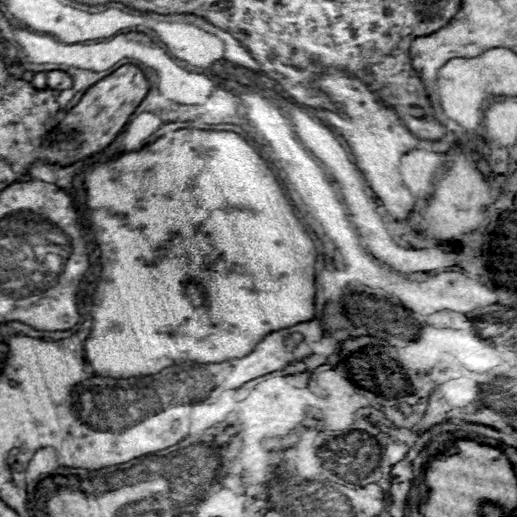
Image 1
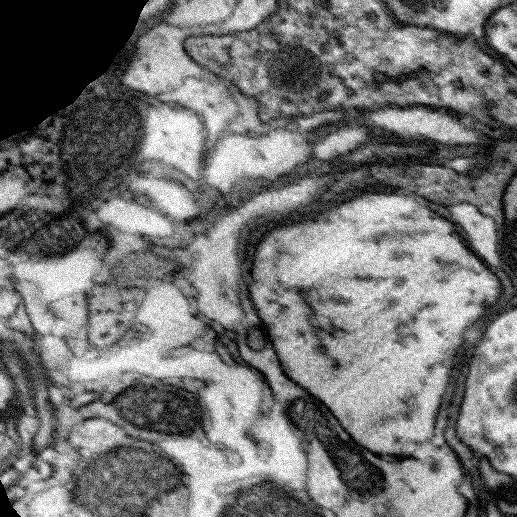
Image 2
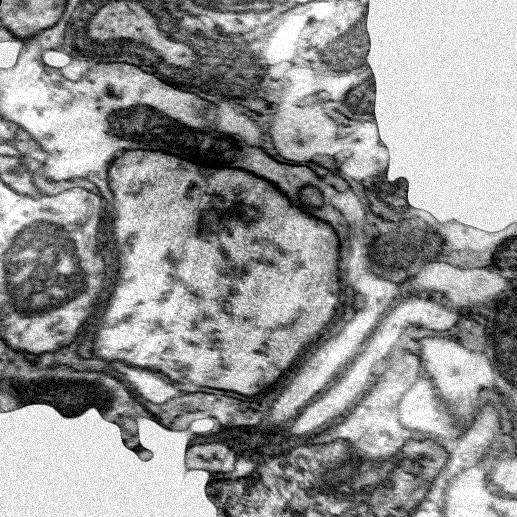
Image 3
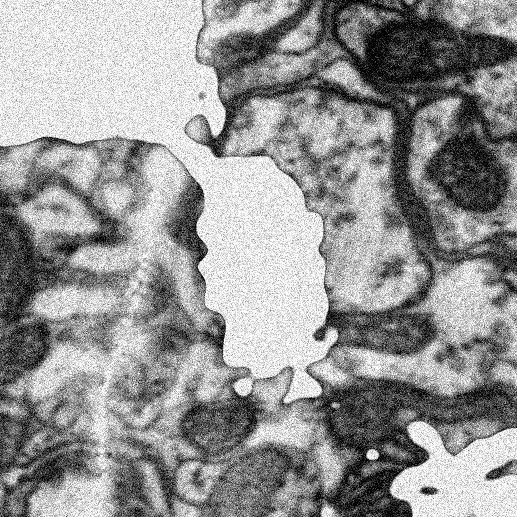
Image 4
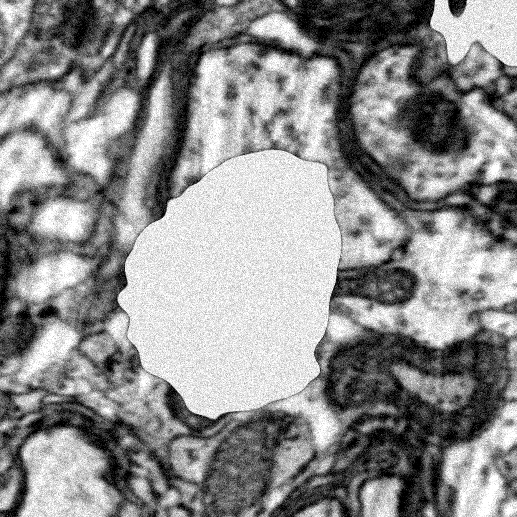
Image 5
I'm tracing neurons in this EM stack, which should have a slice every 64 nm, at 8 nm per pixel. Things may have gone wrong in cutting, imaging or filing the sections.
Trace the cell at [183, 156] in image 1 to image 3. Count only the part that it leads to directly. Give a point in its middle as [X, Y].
[217, 277]

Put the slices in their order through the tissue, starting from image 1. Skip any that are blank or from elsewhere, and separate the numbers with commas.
1, 3, 4, 5, 2

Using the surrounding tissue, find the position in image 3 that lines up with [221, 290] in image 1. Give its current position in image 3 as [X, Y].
[239, 243]

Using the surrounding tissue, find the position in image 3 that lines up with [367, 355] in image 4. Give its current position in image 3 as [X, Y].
[183, 112]

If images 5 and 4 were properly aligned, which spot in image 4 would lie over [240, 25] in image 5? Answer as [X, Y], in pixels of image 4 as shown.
[305, 71]

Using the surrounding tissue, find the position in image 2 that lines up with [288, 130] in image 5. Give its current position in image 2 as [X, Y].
[427, 299]

